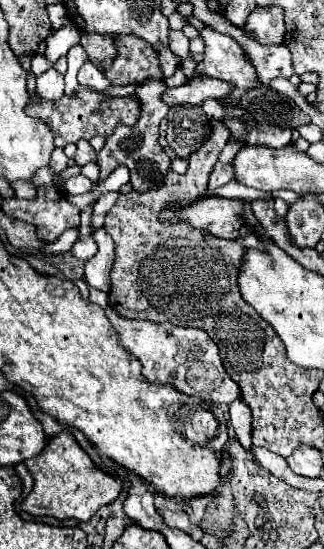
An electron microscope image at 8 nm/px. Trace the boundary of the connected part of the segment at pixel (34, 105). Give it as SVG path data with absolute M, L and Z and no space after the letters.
M79 86L75 96L61 96L59 100L47 100L37 96L39 102L29 102L25 108L25 114L31 118L41 118L43 122L49 124L55 136L55 146L65 146L69 142L79 142L79 140L91 140L93 136L111 136L115 126L125 124L125 126L135 126L139 120L139 102L135 102L133 96L107 96L101 94L89 86Z

